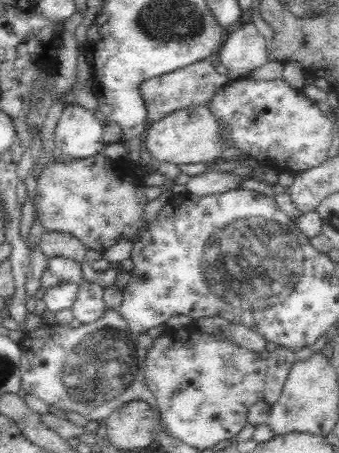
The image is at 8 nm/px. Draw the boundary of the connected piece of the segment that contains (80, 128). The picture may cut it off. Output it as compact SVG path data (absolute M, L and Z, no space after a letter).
M76 103L61 112L53 132L54 144L73 159L91 157L106 144L103 125L94 112Z

